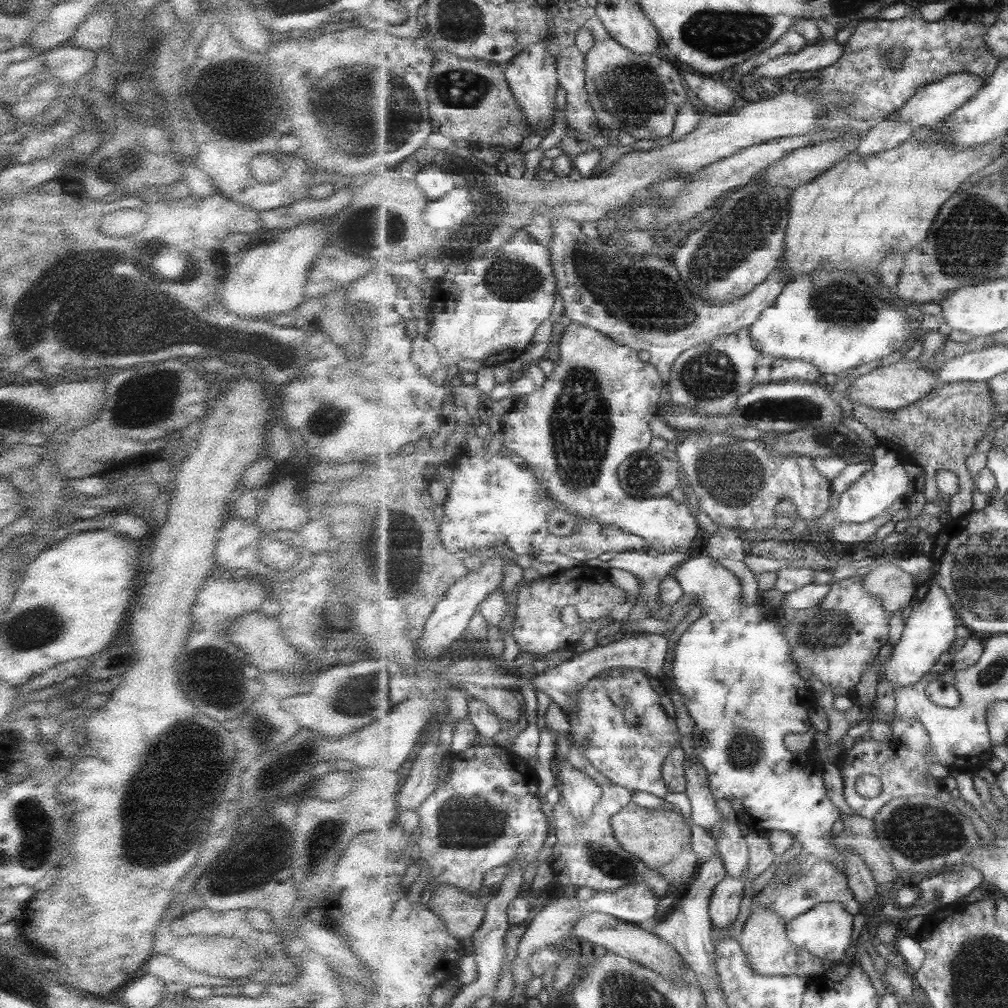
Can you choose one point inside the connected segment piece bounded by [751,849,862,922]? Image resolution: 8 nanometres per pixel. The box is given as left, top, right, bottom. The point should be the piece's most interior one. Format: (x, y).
(820, 881)

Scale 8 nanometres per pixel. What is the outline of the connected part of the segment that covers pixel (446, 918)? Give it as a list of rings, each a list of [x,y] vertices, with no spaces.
[[[439,884],[427,904],[437,917],[441,917],[451,936],[467,942],[485,922],[487,899],[452,885]]]

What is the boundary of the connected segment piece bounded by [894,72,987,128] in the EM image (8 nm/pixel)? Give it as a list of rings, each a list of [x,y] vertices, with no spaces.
[[[969,72],[945,76],[941,80],[920,88],[915,96],[912,96],[899,110],[895,111],[894,115],[900,121],[911,123],[915,128],[939,125],[963,104],[967,104],[973,96],[977,96],[980,89],[985,86],[986,79],[987,77],[984,79],[979,76],[971,76]]]

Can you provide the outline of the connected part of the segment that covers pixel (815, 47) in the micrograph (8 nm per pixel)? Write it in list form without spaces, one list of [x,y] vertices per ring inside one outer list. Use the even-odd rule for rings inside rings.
[[[819,38],[819,42],[807,45],[797,54],[785,54],[773,60],[764,59],[762,64],[753,68],[753,76],[767,78],[787,77],[787,74],[821,71],[835,64],[843,57],[844,45],[835,39]]]

